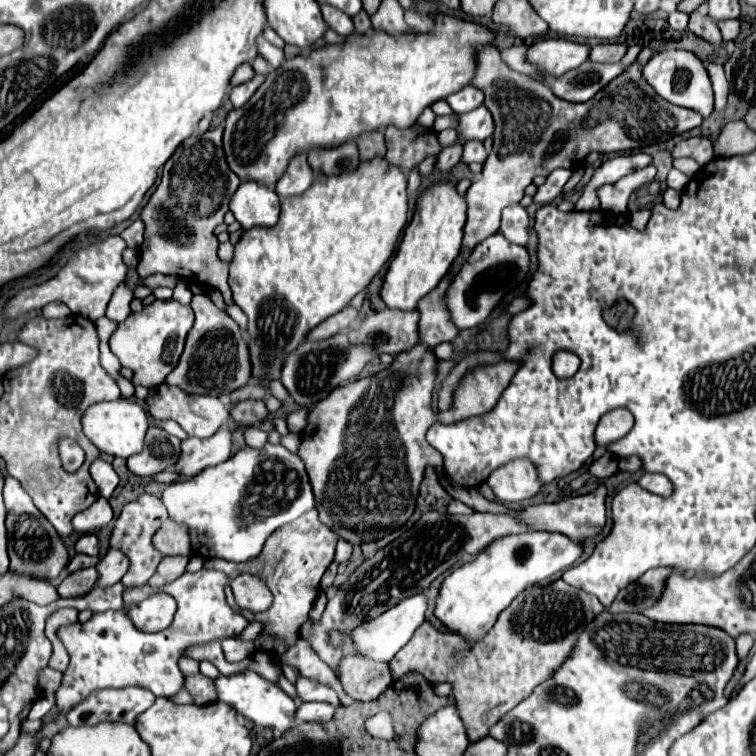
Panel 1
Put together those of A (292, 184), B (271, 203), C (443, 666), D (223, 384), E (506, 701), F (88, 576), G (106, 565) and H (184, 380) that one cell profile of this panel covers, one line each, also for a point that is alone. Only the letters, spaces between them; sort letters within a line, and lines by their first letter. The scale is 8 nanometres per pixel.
A
B
C E
D H
F
G

